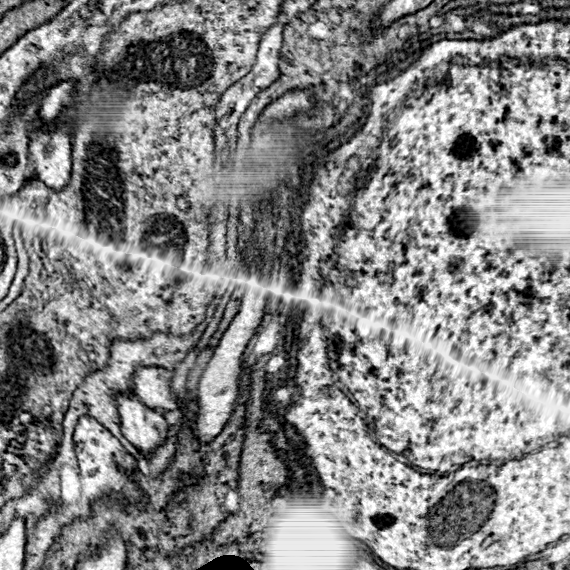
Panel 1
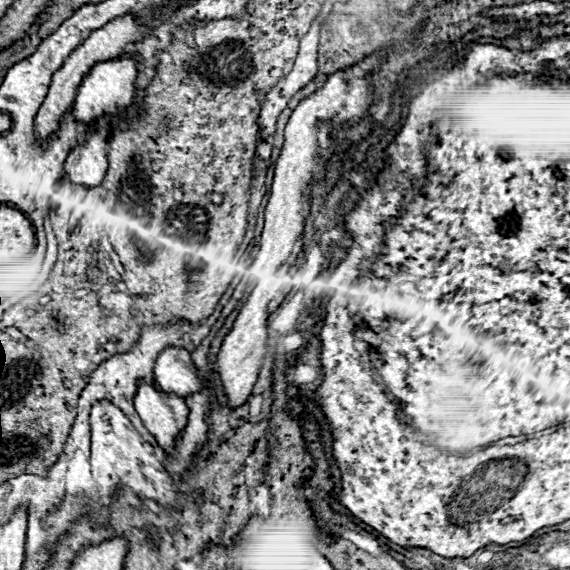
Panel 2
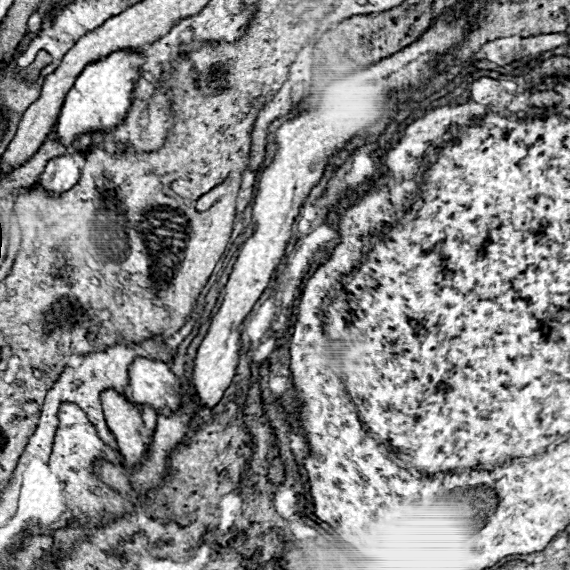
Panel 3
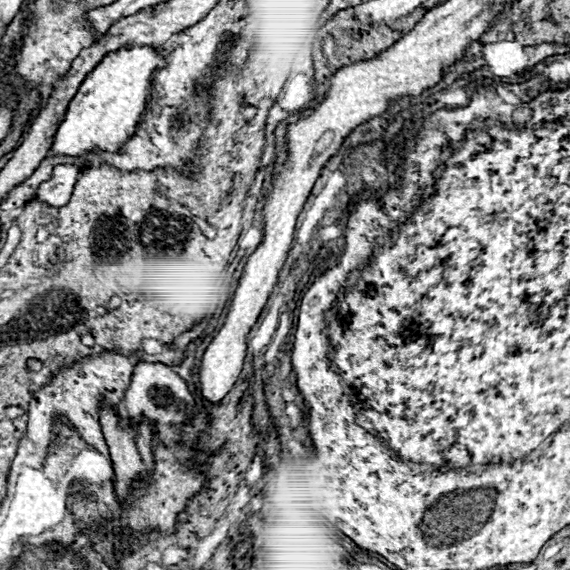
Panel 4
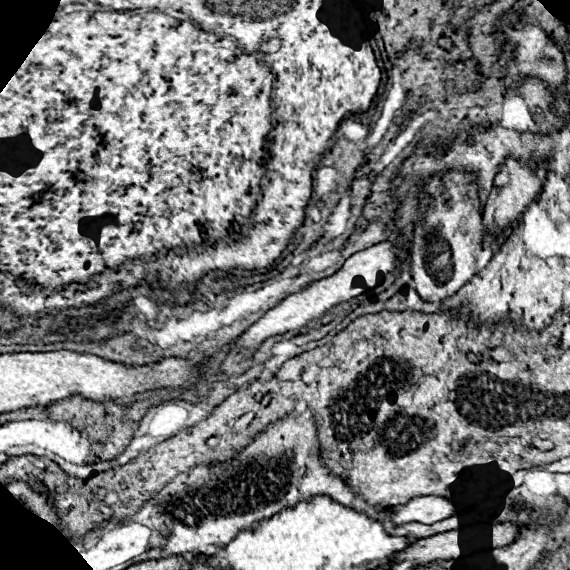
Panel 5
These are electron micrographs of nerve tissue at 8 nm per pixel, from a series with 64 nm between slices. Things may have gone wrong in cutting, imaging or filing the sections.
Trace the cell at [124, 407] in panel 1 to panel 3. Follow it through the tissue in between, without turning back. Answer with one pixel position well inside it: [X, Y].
[127, 421]

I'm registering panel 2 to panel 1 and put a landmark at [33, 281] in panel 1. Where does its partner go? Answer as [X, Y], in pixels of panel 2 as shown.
[64, 267]

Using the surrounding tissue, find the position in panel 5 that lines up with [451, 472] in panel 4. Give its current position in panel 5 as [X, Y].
[242, 39]

